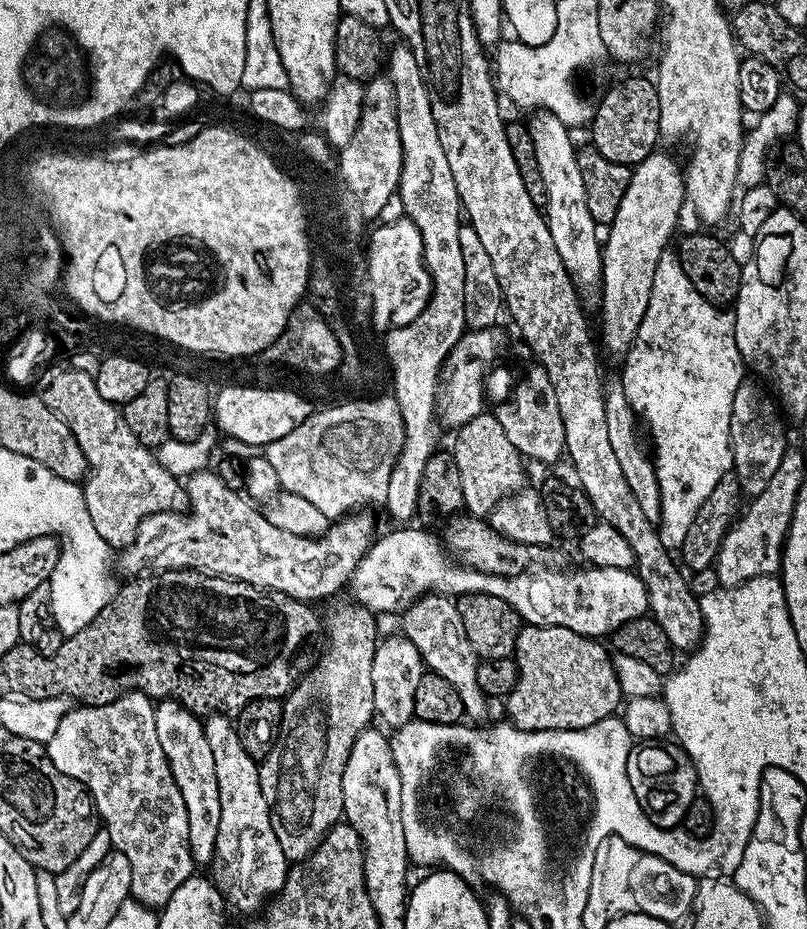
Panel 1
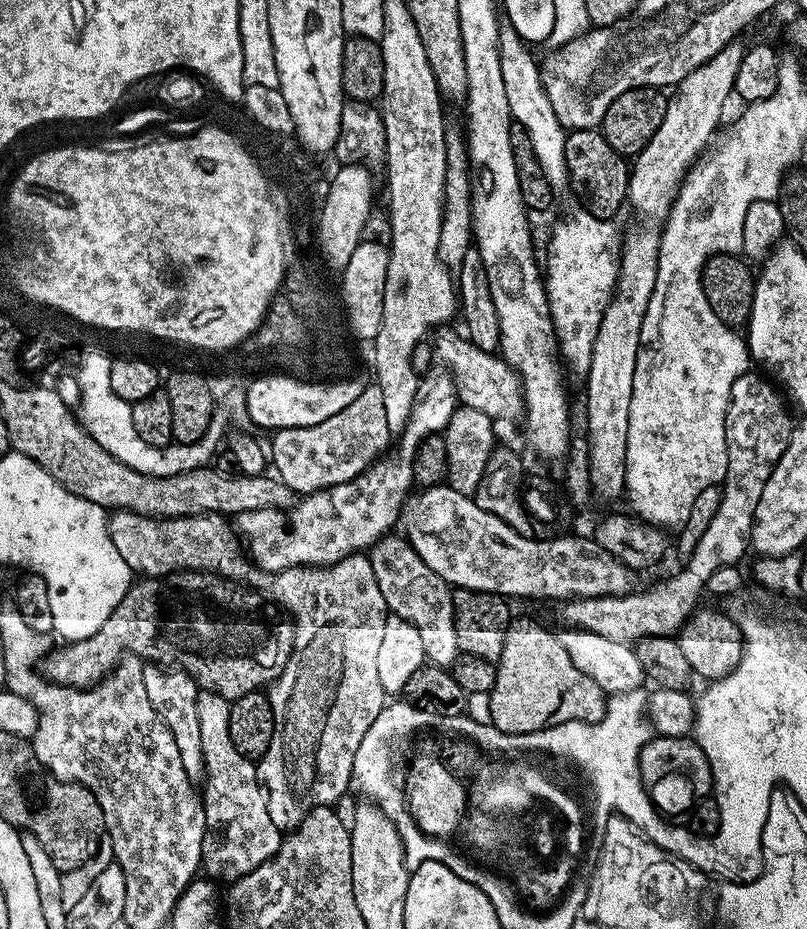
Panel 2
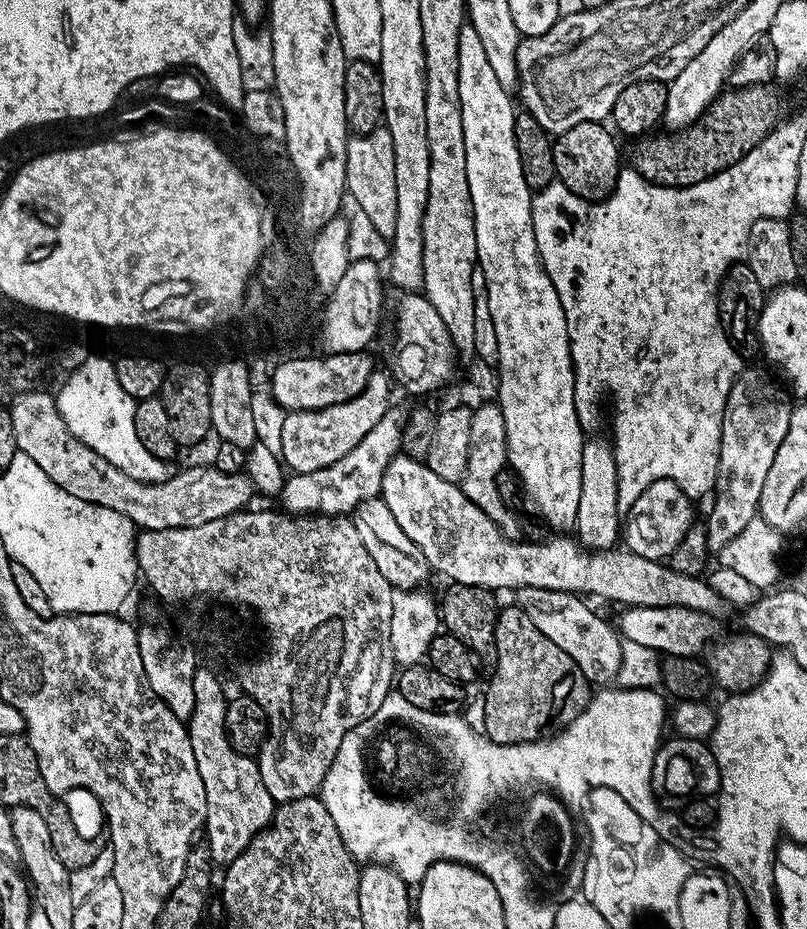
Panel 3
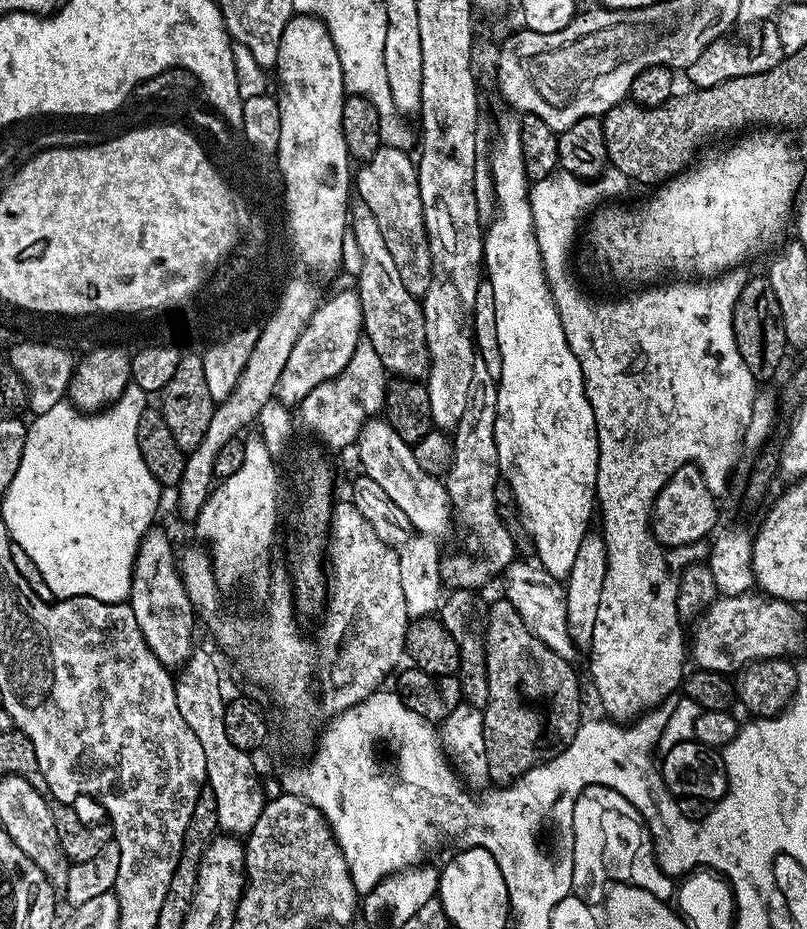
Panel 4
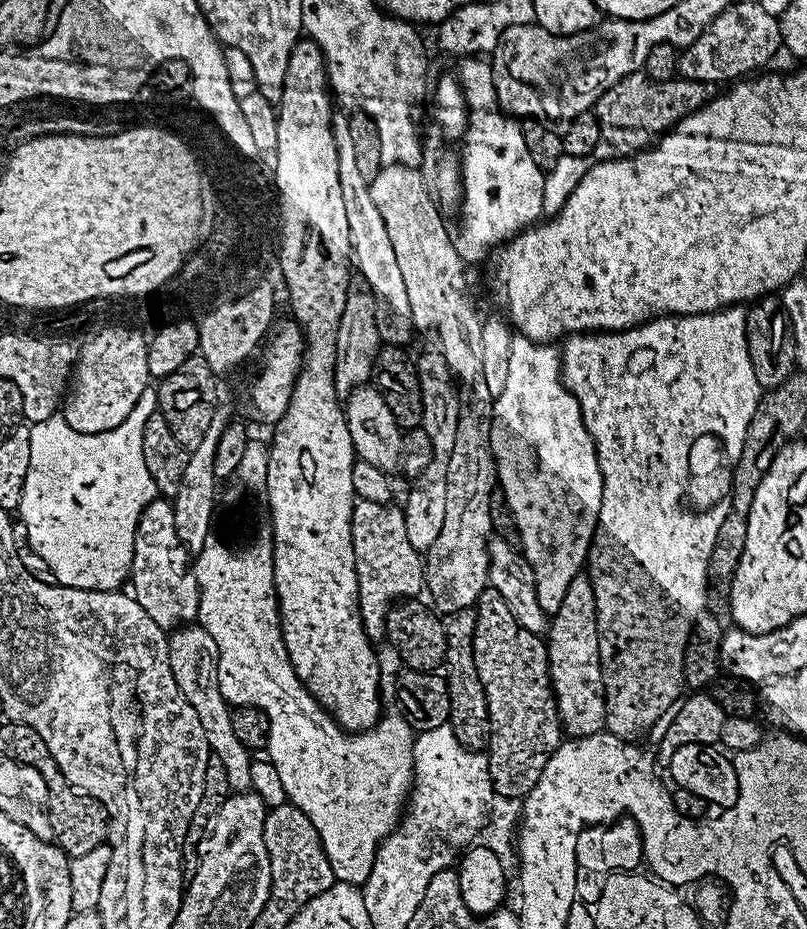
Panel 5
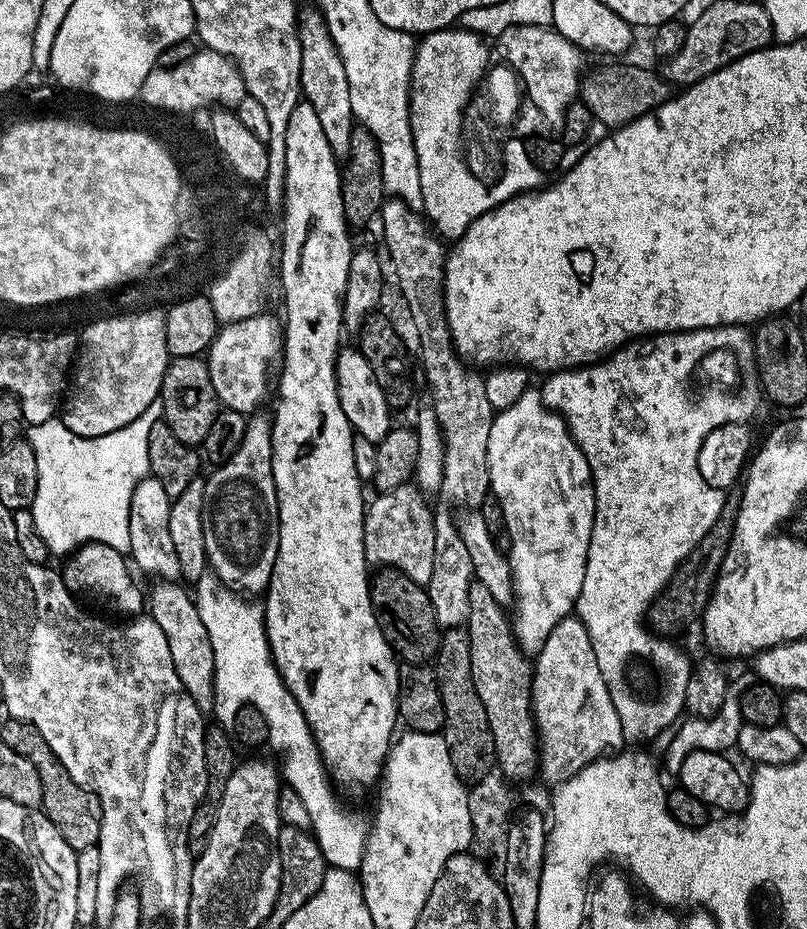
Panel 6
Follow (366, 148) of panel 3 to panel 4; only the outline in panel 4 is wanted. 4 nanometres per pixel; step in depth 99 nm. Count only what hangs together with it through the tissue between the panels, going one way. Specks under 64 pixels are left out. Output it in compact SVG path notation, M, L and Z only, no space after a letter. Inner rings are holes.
M382 146L369 160L359 165L354 172L354 192L359 199L370 206L378 227L382 230L383 241L398 266L399 277L406 290L422 298L430 290L432 281L432 255L426 234L426 222L422 214L422 198L418 190L416 164L403 148Z

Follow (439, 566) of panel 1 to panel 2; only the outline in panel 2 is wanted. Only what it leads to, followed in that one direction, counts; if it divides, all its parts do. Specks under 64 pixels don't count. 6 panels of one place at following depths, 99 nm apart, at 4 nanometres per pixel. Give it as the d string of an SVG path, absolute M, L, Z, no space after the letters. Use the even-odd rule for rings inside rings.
M657 586L645 592L633 590L627 596L599 596L585 600L571 599L563 605L565 625L583 628L586 632L610 638L610 642L635 645L637 640L649 640L651 636L675 637L686 621L679 601Z

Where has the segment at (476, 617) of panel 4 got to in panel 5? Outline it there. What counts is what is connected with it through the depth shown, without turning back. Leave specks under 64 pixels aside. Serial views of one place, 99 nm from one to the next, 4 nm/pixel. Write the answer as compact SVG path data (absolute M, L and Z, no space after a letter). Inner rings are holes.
M475 607L443 613L444 633L446 634L446 654L442 665L442 675L446 690L450 694L451 724L458 742L463 748L480 750L488 739L488 707L486 694L482 690L482 678L478 678L478 666L474 666L474 626L476 625Z

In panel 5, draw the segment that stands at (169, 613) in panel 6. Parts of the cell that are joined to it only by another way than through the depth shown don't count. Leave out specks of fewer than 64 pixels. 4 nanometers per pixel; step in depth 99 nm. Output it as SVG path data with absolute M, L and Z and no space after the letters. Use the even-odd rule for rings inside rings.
M185 623L169 635L168 657L174 682L178 682L178 690L182 690L186 702L194 706L194 714L198 722L202 722L202 731L206 733L209 753L224 772L229 789L232 792L249 791L253 787L252 760L248 757L251 755L249 749L234 738L232 708L222 698L222 690L218 690L218 646L214 638L210 638L199 623Z

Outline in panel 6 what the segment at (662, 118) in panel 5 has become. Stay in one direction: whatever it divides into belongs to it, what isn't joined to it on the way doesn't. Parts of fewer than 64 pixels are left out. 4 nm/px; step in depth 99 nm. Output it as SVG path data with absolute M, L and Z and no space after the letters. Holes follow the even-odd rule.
M608 64L581 79L578 96L588 105L593 120L615 130L665 104L670 99L670 85L663 75L656 73L655 76L648 68L639 68L636 64Z

